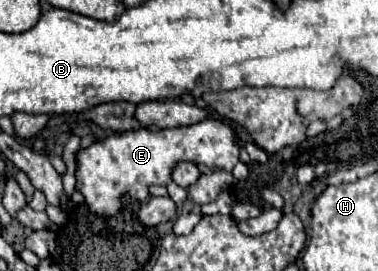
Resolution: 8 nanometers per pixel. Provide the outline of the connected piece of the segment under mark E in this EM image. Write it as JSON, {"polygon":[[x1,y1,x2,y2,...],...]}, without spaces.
{"polygon":[[204,118,192,126,178,126,152,132,148,128,130,130,124,134,112,134,104,142,92,144,88,150,76,154,76,188,84,194,86,204,92,212,112,216,120,210,120,198,126,194,132,200,146,202,148,186,166,186,172,182,170,174,176,162,194,162,208,168,232,170,238,164,240,146,236,142,236,132,222,118]]}

